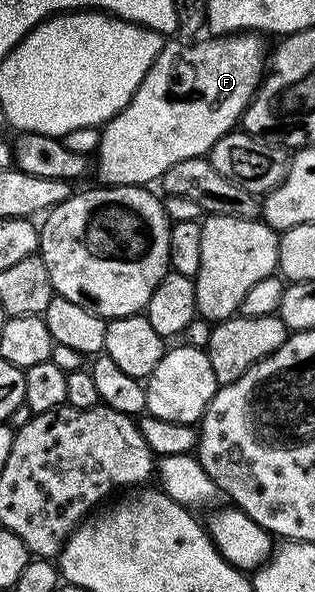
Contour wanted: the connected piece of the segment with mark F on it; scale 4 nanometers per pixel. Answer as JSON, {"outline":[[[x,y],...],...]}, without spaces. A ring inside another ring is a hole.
{"outline":[[[215,34],[210,38],[212,40],[199,40],[196,44],[164,43],[161,54],[155,59],[153,66],[145,74],[141,86],[137,86],[137,90],[133,94],[131,101],[129,101],[115,117],[102,125],[99,134],[97,172],[99,168],[99,176],[103,179],[100,181],[102,181],[104,185],[137,184],[140,186],[147,186],[152,182],[158,182],[165,174],[165,170],[169,170],[169,166],[174,166],[176,162],[185,162],[185,158],[207,156],[211,148],[217,142],[217,138],[221,138],[227,132],[236,131],[237,125],[243,119],[243,111],[249,106],[249,102],[254,98],[255,91],[258,90],[259,84],[263,80],[265,69],[269,64],[269,52],[268,49],[263,49],[263,44],[259,41],[262,39],[255,34]]]}

